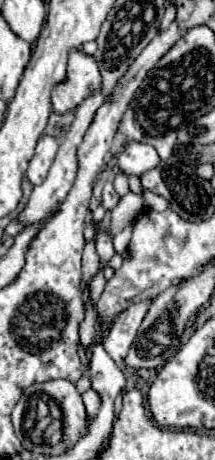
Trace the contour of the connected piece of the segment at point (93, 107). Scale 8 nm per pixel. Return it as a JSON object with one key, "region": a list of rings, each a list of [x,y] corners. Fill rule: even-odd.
{"region":[[[97,90],[93,96],[89,96],[77,110],[75,110],[75,120],[73,120],[73,126],[69,128],[69,132],[65,134],[65,138],[61,140],[59,144],[59,152],[57,152],[57,158],[49,170],[49,176],[45,178],[45,182],[41,186],[35,186],[33,188],[33,194],[29,198],[29,204],[25,206],[25,210],[19,214],[19,220],[27,226],[27,224],[33,224],[33,222],[39,222],[43,218],[47,218],[53,208],[57,208],[61,204],[61,200],[65,200],[65,196],[69,194],[69,188],[73,186],[73,180],[77,176],[77,148],[89,128],[89,124],[93,122],[93,116],[97,112],[97,108],[103,104],[103,94],[101,90]]]}

